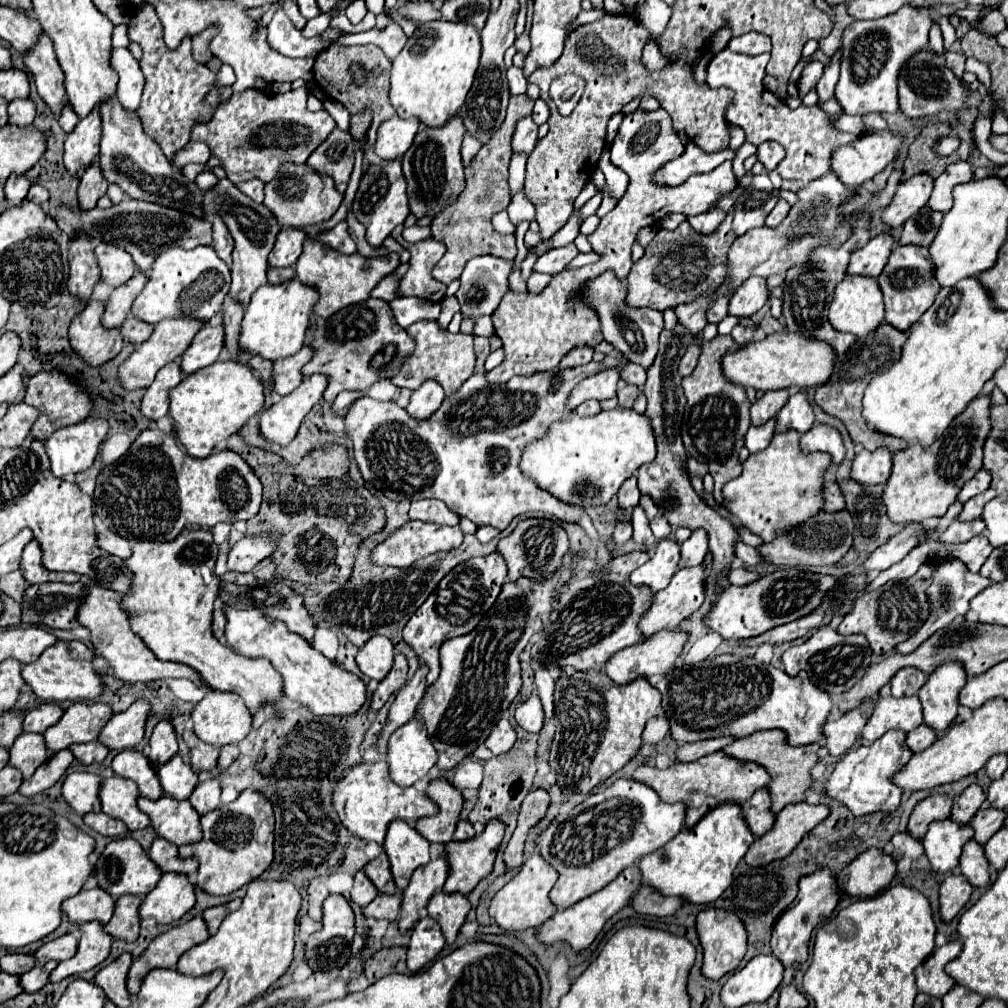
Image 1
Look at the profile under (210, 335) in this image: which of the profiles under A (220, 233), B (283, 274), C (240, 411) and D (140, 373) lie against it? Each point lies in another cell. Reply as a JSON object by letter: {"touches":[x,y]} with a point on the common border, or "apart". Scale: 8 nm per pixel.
{"A":"apart","B":"apart","C":{"touches":[201,368]},"D":{"touches":[190,341]}}

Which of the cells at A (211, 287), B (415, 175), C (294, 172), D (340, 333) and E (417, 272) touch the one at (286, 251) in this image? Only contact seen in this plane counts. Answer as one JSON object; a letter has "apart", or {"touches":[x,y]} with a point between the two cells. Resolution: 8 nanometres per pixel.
{"A":"apart","B":"apart","C":{"touches":[291,227]},"D":"apart","E":"apart"}

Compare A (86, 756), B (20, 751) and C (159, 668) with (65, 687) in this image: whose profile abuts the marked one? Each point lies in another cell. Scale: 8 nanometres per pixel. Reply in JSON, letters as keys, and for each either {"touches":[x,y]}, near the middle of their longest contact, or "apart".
{"A":"apart","B":"apart","C":{"touches":[94,653]}}

